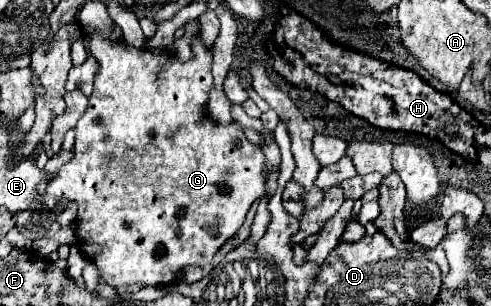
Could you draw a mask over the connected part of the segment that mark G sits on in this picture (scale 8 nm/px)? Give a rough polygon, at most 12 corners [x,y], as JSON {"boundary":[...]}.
{"boundary":[[88,30],[46,194],[110,286],[204,266],[266,188],[212,54]]}

